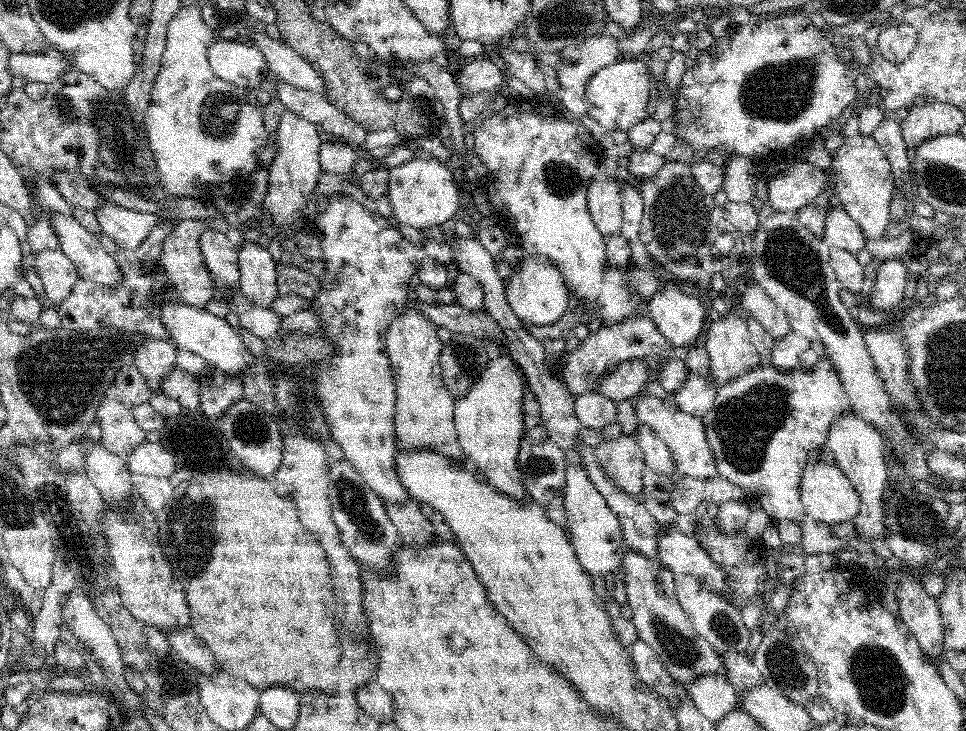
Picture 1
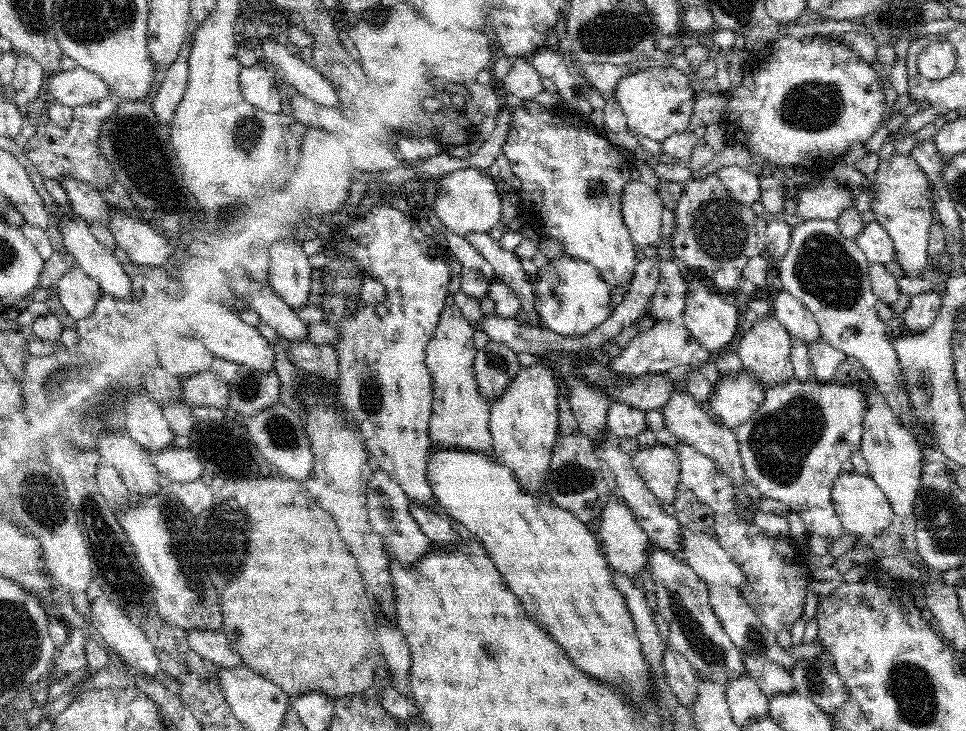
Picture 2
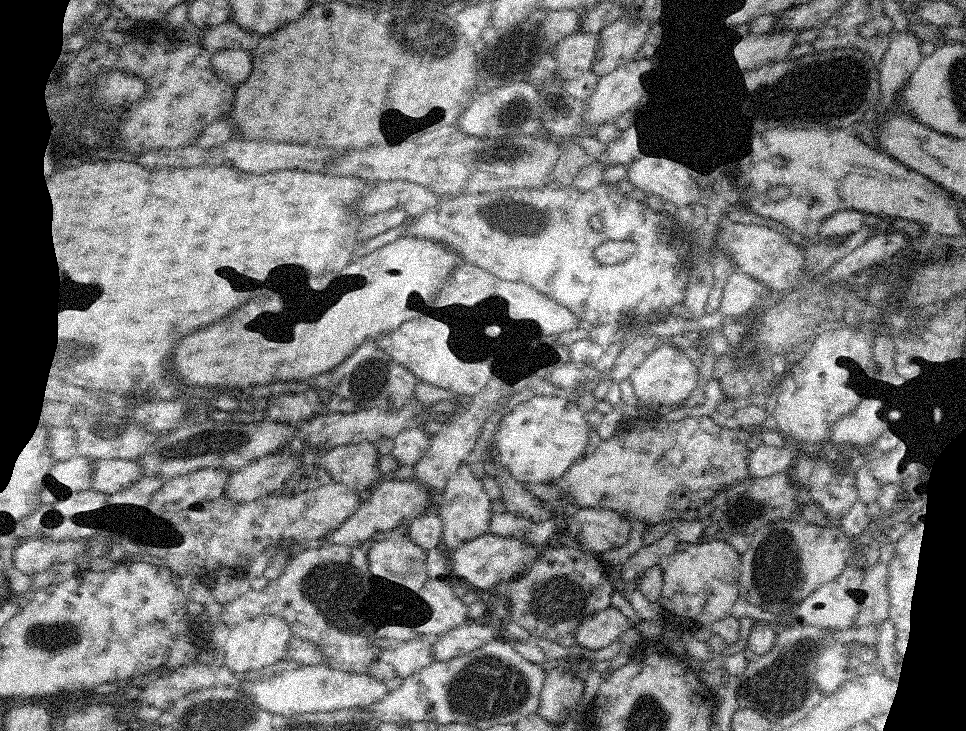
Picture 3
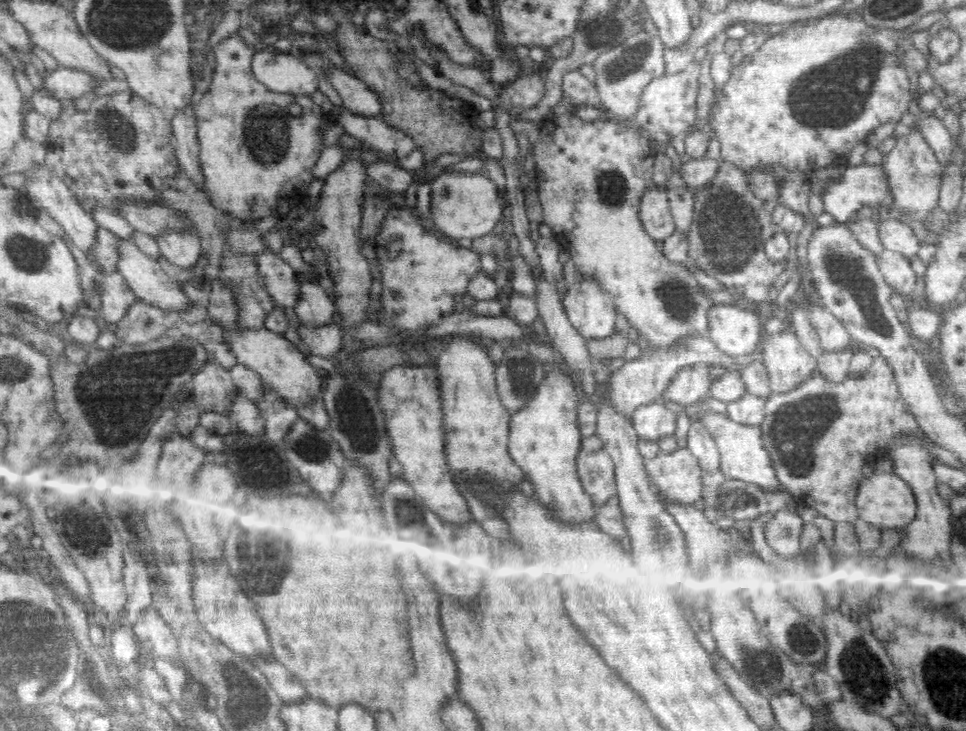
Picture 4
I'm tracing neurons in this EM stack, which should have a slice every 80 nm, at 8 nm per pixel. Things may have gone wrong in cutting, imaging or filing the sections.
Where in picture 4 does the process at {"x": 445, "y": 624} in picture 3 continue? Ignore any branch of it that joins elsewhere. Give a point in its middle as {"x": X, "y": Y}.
{"x": 788, "y": 366}

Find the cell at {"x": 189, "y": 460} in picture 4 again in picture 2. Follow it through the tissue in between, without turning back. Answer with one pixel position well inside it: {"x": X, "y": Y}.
{"x": 146, "y": 423}

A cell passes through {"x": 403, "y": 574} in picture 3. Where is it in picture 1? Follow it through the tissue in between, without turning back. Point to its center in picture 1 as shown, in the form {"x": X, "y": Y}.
{"x": 698, "y": 397}

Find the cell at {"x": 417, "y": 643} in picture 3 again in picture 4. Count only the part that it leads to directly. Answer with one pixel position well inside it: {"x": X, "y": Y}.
{"x": 834, "y": 366}

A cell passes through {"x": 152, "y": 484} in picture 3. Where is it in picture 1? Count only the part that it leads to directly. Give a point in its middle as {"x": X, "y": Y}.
{"x": 741, "y": 672}

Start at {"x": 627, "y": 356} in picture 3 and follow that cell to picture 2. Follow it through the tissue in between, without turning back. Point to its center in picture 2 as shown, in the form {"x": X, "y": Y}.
{"x": 506, "y": 266}

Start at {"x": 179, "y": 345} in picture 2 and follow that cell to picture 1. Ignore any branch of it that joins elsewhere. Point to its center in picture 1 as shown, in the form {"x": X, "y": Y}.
{"x": 156, "y": 358}

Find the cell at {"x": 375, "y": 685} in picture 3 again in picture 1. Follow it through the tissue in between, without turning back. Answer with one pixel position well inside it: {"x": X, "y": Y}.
{"x": 858, "y": 448}

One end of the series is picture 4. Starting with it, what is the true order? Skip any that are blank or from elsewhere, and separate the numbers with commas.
4, 1, 2, 3

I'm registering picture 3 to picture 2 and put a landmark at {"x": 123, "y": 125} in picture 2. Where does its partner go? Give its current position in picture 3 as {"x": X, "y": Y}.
{"x": 855, "y": 84}

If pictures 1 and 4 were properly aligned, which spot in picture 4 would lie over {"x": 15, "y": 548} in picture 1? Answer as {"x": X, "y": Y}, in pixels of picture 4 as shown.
{"x": 87, "y": 568}

